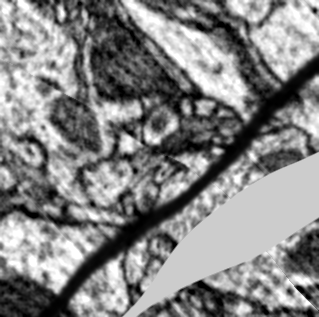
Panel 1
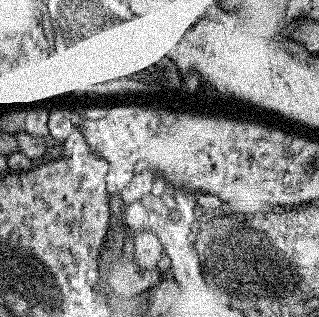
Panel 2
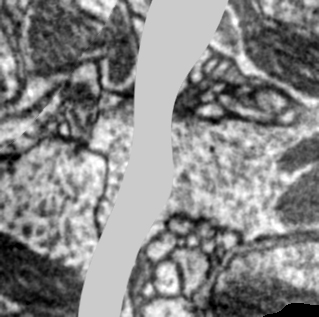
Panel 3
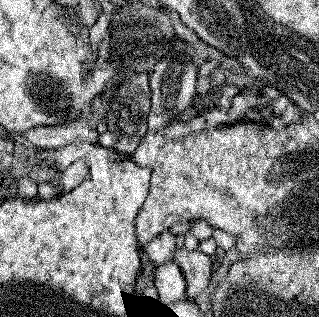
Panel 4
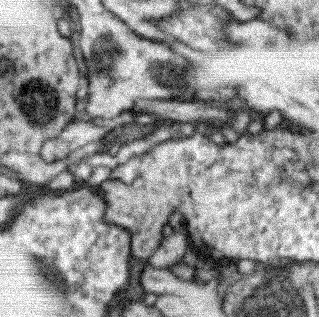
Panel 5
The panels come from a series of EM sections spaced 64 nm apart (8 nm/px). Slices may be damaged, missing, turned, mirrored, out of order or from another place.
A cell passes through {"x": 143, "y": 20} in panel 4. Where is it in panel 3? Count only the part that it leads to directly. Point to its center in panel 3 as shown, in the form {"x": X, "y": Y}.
{"x": 57, "y": 42}

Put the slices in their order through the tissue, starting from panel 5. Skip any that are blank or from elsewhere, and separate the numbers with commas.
5, 2, 1, 3, 4

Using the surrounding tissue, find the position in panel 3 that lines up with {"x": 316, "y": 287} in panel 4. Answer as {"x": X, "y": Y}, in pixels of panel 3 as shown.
{"x": 318, "y": 282}

